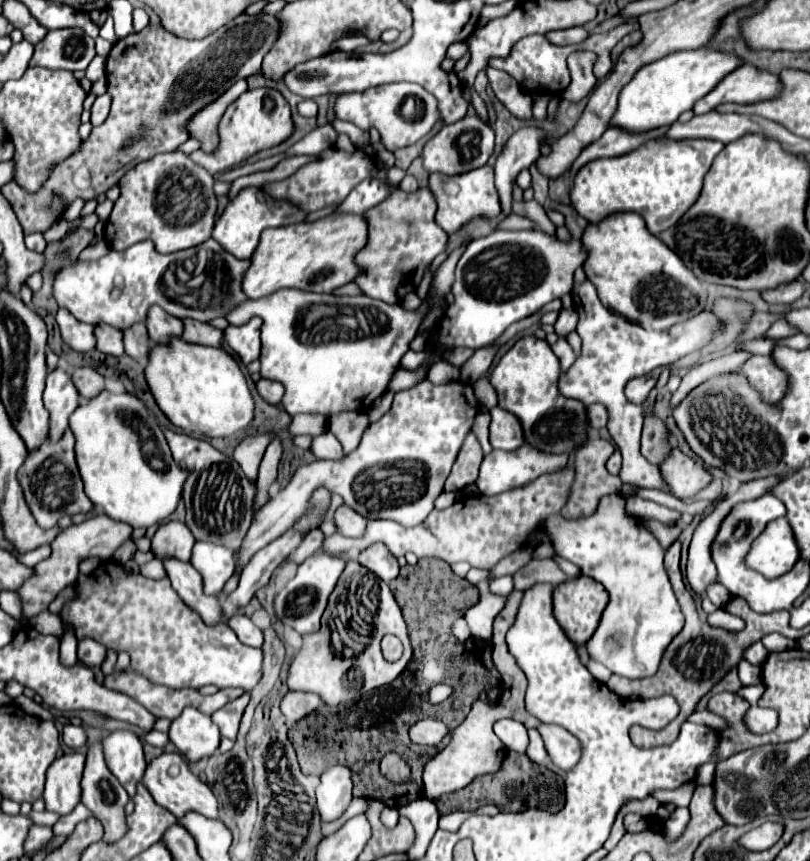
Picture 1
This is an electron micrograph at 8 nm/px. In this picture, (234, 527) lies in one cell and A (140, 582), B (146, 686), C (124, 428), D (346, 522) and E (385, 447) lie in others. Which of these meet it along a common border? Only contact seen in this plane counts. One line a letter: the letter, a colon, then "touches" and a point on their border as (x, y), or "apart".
A: apart
B: apart
C: touches (177, 463)
D: apart
E: touches (246, 532)

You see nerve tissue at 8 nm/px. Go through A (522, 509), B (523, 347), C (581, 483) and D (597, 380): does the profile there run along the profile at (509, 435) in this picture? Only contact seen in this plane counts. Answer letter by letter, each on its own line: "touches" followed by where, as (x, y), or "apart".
A: apart
B: touches (516, 418)
C: apart
D: apart

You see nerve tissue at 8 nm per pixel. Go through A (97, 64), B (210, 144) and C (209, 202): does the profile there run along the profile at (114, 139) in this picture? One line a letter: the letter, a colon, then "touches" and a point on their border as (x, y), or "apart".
A: touches (106, 67)
B: touches (208, 103)
C: touches (144, 160)

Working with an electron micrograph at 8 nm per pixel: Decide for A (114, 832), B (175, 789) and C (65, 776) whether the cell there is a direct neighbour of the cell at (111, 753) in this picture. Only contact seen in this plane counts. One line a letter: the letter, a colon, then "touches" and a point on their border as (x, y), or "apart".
A: touches (112, 772)
B: touches (144, 772)
C: apart

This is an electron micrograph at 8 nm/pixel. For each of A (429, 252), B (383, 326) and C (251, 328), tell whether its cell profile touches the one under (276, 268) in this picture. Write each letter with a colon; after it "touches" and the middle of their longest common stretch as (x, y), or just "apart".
A: touches (361, 248)
B: touches (290, 288)
C: apart

